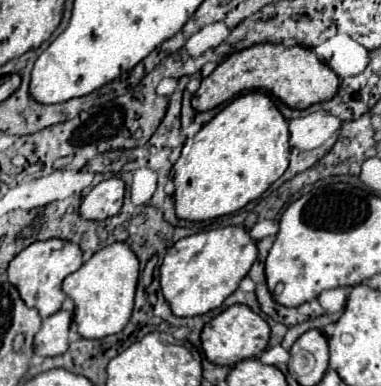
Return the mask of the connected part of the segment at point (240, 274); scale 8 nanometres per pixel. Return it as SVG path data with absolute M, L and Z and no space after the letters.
M240 226L216 228L178 240L160 266L160 288L176 316L198 316L216 310L238 288L258 256L256 242Z

